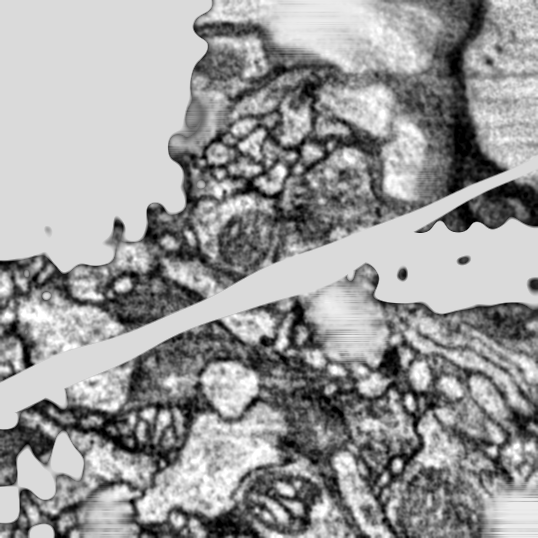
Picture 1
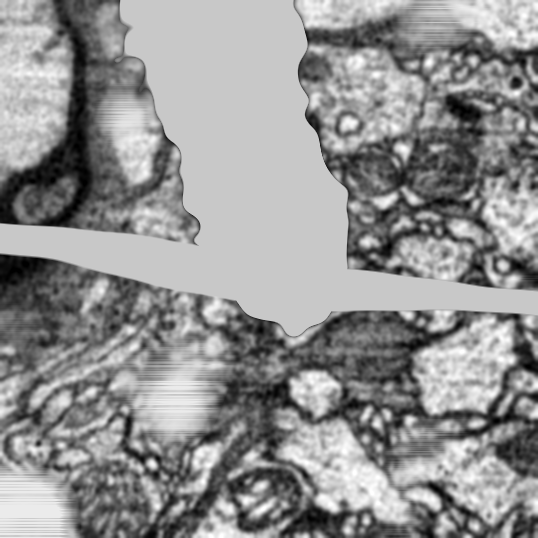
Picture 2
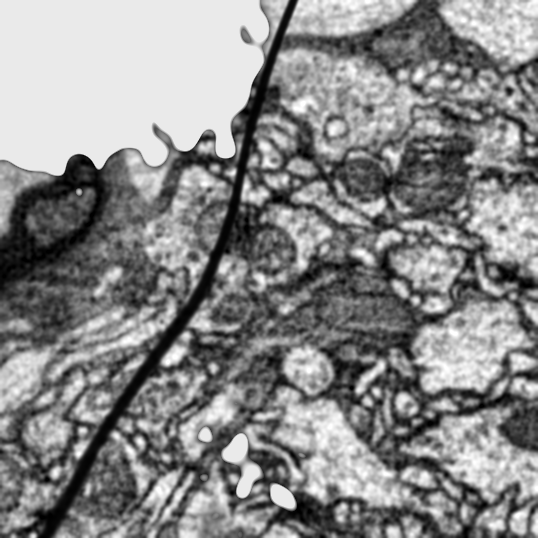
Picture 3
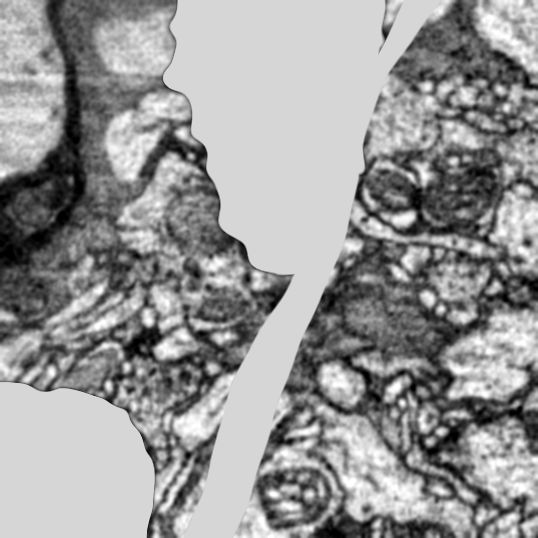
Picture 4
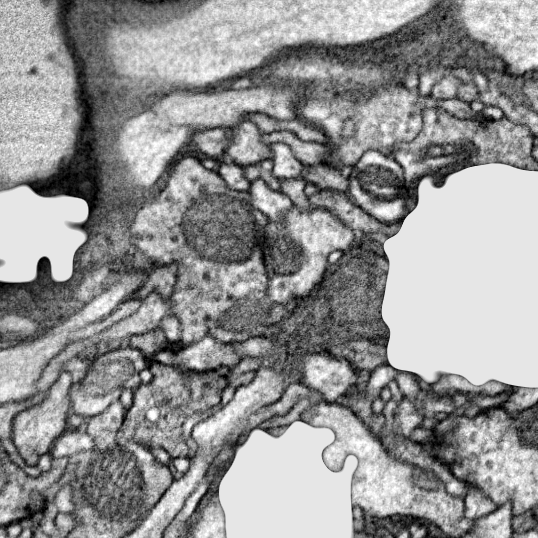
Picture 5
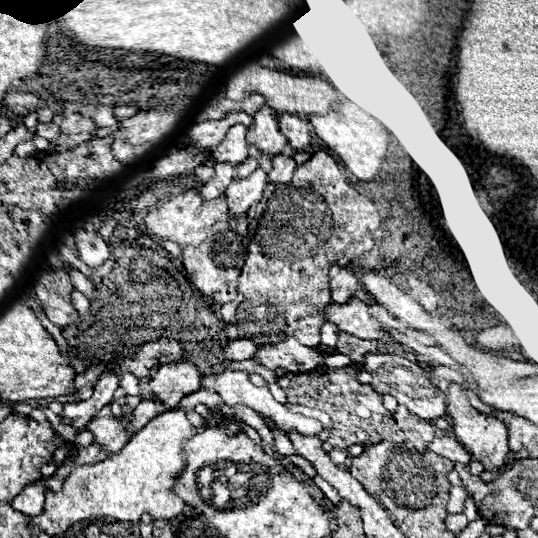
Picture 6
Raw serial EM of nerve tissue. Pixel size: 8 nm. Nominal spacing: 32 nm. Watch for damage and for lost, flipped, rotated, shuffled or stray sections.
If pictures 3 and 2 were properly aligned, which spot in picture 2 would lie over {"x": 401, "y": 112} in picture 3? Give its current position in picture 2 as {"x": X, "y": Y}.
{"x": 411, "y": 104}

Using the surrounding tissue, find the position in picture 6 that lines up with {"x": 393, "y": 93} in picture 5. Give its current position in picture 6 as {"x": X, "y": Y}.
{"x": 155, "y": 115}

